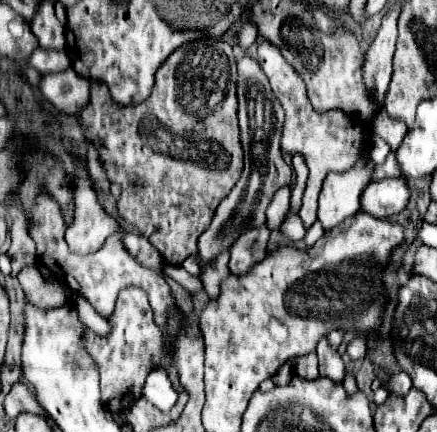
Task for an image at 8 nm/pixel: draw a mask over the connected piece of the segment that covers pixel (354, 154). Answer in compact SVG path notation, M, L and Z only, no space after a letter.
M266 39L258 41L258 63L260 63L262 71L266 73L270 87L286 113L284 125L282 125L282 139L280 139L282 151L290 153L290 155L302 153L306 157L308 169L310 169L308 185L306 185L302 205L300 205L300 217L304 221L304 227L310 227L316 221L318 193L320 193L324 177L330 171L336 171L336 173L348 171L356 163L360 151L366 147L366 129L362 123L354 121L344 111L326 111L326 113L314 111L308 101L304 81L294 71L294 67L290 63L286 63L286 59L278 51L278 47L266 43Z

